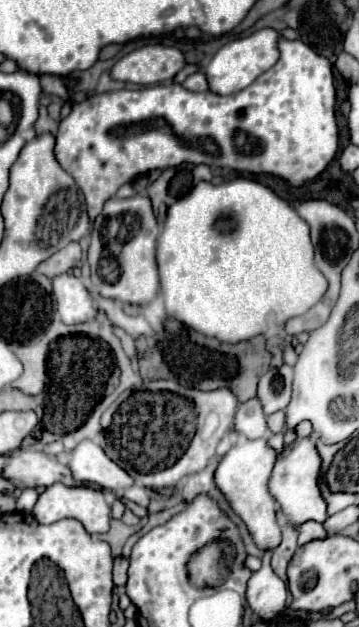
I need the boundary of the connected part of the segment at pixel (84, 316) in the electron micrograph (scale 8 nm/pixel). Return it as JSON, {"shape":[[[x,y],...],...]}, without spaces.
{"shape":[[[69,272],[53,278],[53,294],[57,298],[57,312],[65,324],[87,322],[97,314],[87,288]]]}

